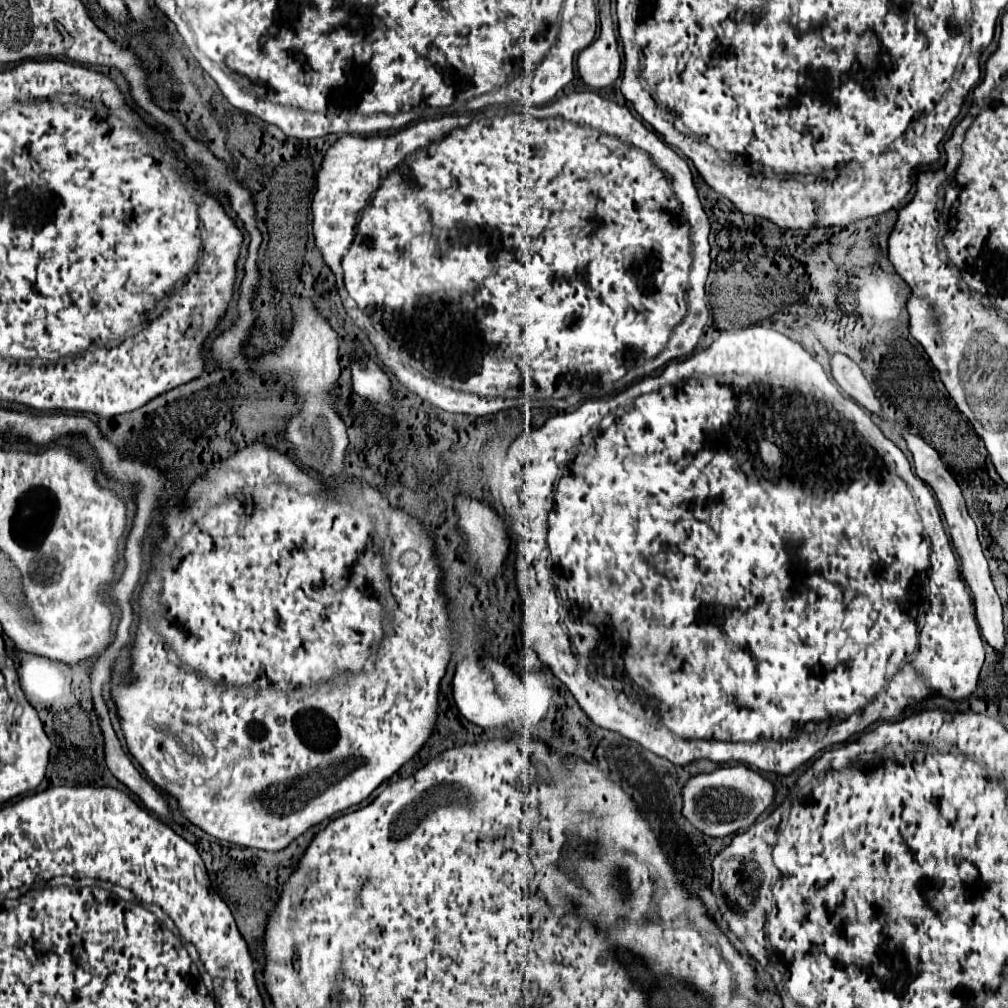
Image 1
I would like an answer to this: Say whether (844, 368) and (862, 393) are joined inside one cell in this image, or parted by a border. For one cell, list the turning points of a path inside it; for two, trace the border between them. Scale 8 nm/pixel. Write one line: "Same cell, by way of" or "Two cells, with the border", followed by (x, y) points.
Same cell, by way of (855, 381)

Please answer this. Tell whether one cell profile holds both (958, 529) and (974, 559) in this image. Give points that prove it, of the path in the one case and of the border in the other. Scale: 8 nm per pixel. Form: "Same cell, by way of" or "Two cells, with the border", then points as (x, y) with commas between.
Same cell, by way of (968, 541)

